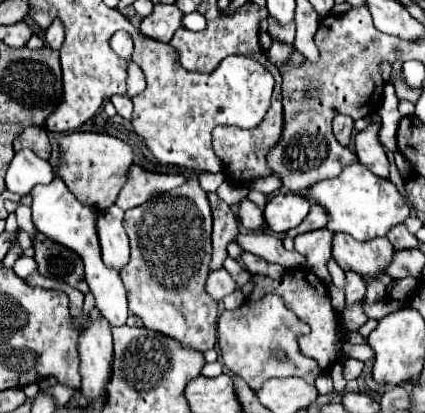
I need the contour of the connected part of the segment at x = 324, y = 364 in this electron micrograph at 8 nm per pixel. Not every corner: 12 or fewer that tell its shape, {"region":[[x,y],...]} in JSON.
{"region":[[308,268],[252,274],[248,300],[278,294],[312,330],[300,352],[328,372],[340,358],[338,314]]}

